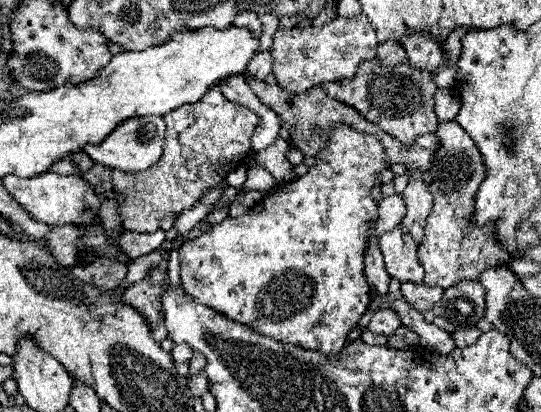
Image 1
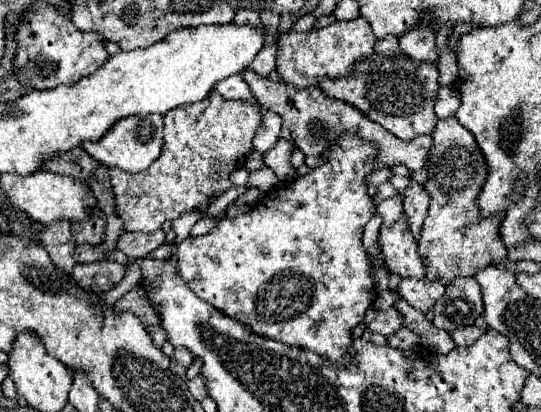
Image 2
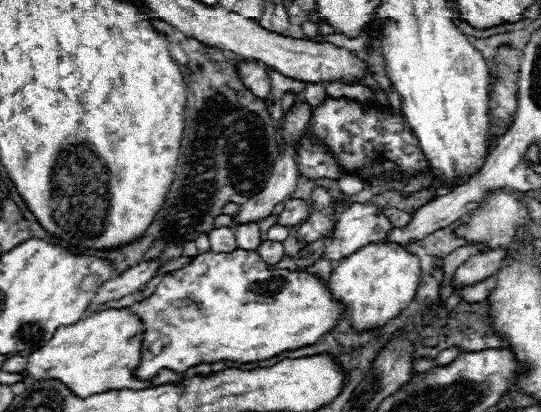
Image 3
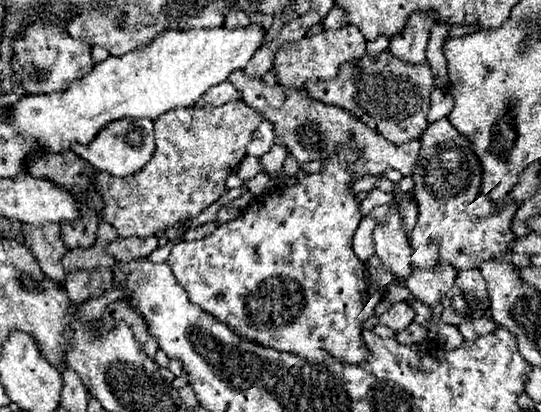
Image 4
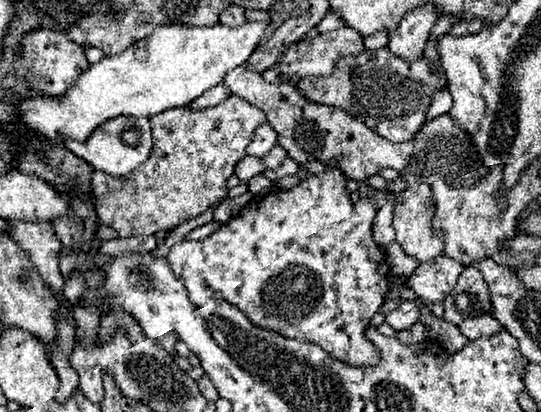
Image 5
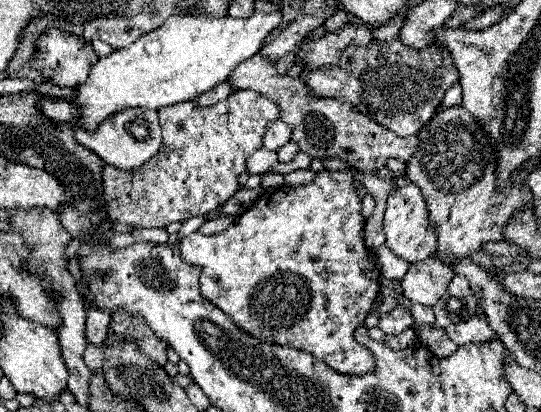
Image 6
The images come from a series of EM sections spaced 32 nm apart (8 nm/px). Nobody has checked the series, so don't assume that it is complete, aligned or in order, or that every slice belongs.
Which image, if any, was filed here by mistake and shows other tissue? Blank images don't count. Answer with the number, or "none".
3

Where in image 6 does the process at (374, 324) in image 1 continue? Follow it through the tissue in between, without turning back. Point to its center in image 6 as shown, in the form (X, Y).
(396, 321)

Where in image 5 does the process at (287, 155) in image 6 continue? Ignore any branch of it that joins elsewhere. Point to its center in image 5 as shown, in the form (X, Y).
(275, 160)

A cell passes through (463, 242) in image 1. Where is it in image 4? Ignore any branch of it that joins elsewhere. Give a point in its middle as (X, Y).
(447, 179)

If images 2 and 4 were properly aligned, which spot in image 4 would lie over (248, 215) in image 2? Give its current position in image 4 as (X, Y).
(240, 220)

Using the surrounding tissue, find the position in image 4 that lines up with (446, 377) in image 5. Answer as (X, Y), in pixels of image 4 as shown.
(444, 378)

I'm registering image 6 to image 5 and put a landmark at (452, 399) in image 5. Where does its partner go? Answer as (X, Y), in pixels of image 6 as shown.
(442, 405)

